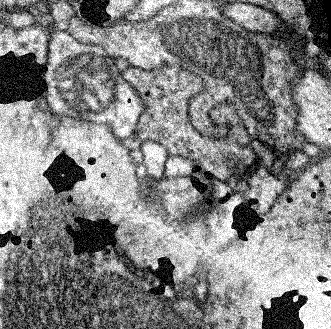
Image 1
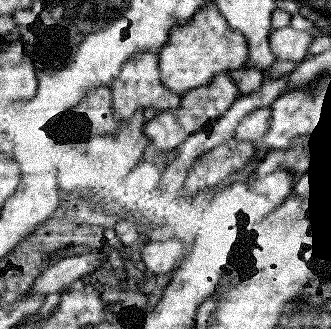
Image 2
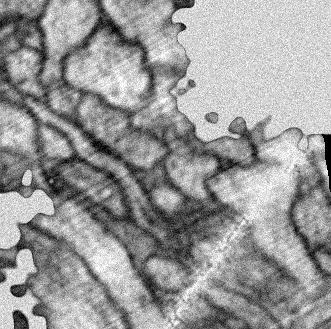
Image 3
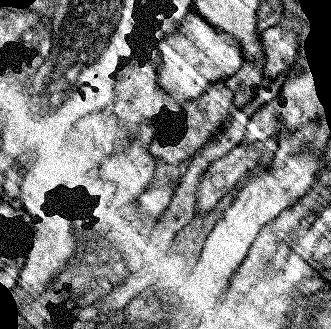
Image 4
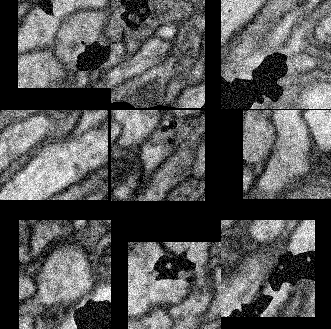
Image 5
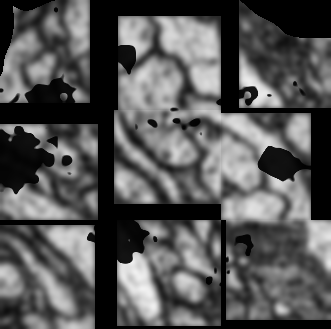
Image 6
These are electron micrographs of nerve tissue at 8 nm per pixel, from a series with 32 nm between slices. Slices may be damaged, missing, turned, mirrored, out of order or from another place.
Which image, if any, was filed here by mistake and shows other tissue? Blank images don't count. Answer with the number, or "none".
1

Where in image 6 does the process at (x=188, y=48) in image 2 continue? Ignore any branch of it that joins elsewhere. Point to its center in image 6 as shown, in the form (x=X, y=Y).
(x=150, y=93)

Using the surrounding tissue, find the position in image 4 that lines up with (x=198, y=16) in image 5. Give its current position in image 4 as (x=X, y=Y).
(x=117, y=291)

